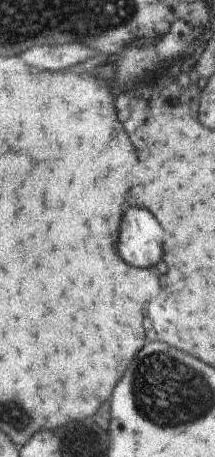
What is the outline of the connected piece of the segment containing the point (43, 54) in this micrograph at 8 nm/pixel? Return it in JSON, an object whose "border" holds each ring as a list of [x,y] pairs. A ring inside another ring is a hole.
{"border":[[[67,44],[67,46],[35,46],[35,50],[27,50],[27,54],[21,54],[23,62],[35,68],[43,70],[67,70],[69,66],[75,66],[95,52],[89,50],[87,46],[79,44]]]}

